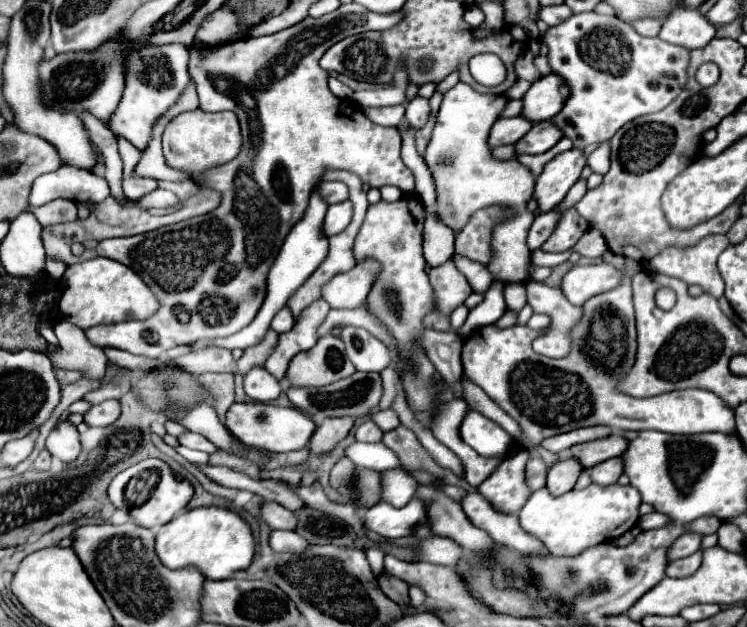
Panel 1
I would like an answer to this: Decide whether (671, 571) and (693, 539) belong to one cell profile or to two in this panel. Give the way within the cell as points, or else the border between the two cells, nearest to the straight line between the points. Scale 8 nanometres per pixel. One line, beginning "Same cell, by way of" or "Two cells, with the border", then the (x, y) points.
Two cells, with the border (667, 563), (674, 562), (674, 560), (679, 560), (680, 558), (691, 556), (692, 554), (695, 554), (697, 551), (701, 551)

